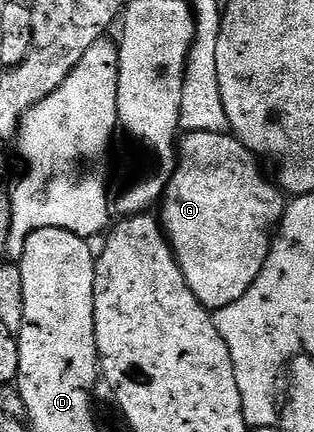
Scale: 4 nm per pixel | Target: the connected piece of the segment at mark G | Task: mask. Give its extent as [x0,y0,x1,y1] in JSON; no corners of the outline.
[161,132,285,311]

